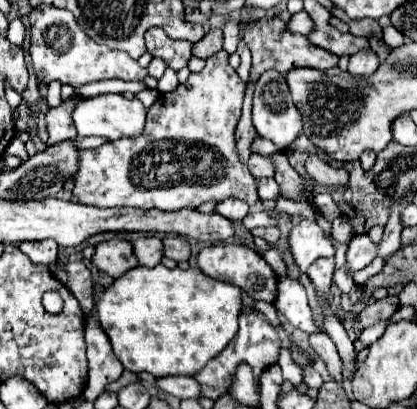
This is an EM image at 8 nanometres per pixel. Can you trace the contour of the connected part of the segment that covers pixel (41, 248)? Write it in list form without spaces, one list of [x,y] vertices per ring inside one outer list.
[[[52,239],[44,241],[26,241],[18,245],[24,255],[30,257],[32,263],[42,263],[42,265],[52,265],[58,259],[58,245]]]

